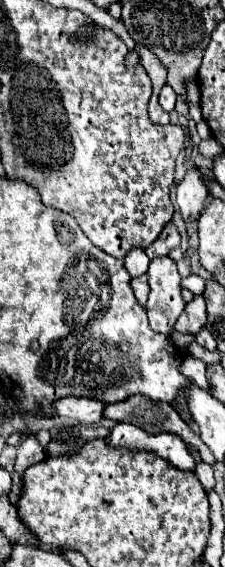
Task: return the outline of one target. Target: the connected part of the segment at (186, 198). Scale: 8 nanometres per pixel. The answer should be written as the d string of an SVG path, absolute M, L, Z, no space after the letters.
M197 169L185 173L183 181L177 185L177 205L181 209L183 221L195 221L199 219L205 201L207 201L207 187L201 181L201 175Z

